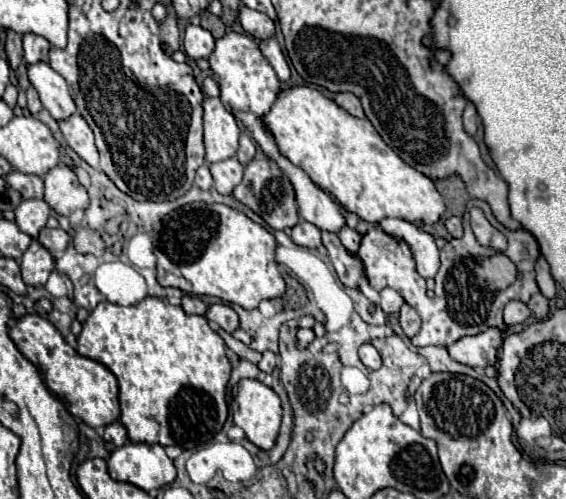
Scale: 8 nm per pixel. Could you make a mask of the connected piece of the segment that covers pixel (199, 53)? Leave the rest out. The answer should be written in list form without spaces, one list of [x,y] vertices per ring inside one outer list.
[[[187,26],[185,30],[185,38],[183,38],[183,48],[185,54],[193,60],[199,58],[209,58],[211,50],[215,50],[215,38],[211,36],[209,30],[201,28],[201,26]]]

